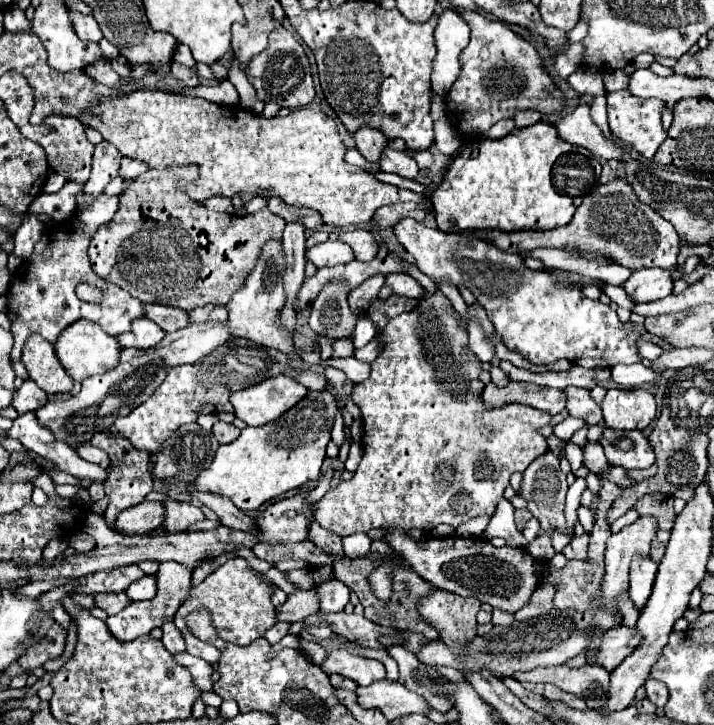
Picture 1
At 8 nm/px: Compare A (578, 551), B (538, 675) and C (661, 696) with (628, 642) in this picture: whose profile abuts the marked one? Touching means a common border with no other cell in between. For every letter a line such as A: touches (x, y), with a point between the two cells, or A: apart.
A: apart
B: touches (599, 664)
C: apart

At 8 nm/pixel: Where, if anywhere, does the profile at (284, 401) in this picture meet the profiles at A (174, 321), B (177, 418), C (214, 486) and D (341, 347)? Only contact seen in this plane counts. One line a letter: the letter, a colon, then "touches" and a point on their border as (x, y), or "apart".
A: apart
B: touches (249, 386)
C: touches (280, 415)
D: apart

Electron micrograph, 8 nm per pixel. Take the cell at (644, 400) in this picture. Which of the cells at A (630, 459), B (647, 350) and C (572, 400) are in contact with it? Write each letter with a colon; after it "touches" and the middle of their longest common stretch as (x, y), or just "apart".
A: touches (623, 430)
B: apart
C: touches (602, 413)

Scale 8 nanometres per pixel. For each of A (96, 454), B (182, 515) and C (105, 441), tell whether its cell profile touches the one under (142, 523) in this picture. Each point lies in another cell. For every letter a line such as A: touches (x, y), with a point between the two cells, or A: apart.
A: apart
B: touches (164, 514)
C: touches (125, 510)

